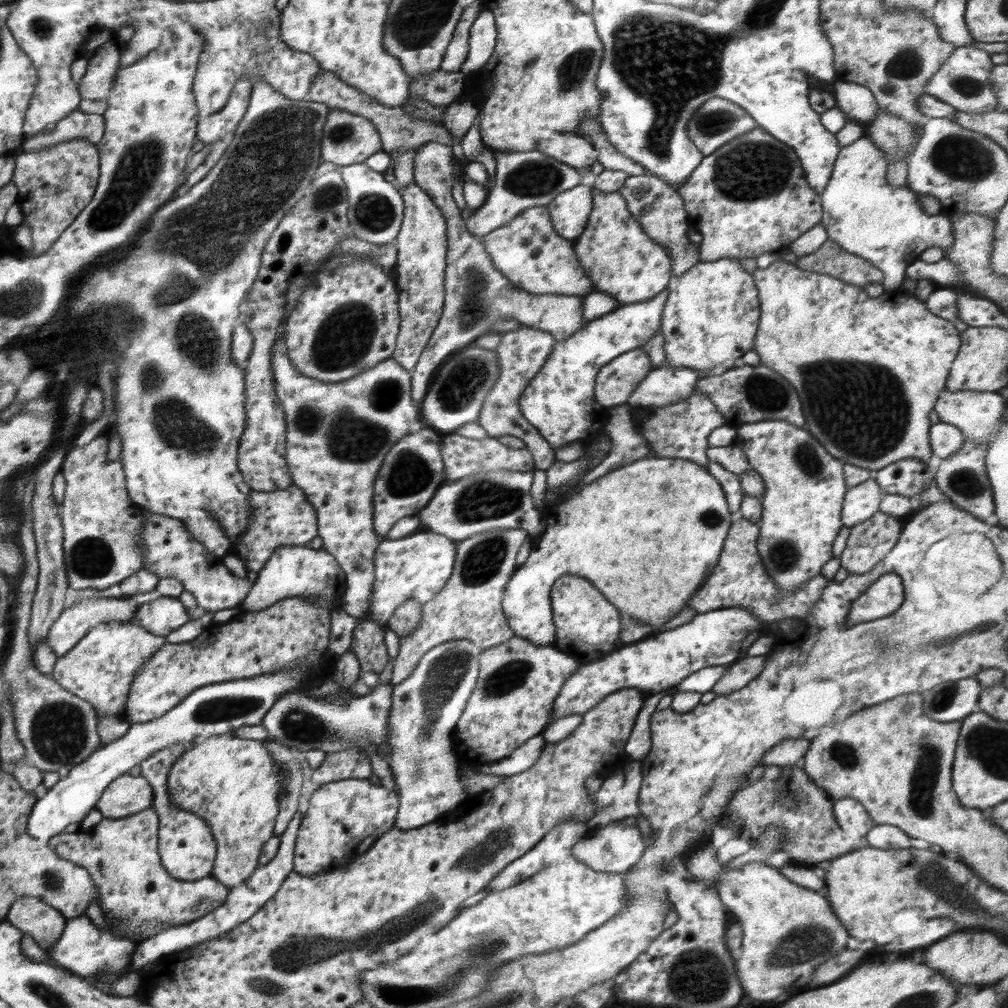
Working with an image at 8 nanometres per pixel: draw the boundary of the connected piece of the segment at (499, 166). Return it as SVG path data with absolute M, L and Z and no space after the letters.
M532 150L530 152L494 153L496 172L493 186L480 208L471 212L464 220L468 232L476 236L486 236L516 218L523 210L535 206L544 206L552 202L561 192L580 185L580 170L546 154Z

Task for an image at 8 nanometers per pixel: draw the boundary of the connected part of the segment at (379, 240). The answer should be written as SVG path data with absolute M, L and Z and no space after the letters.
M363 162L342 166L341 177L345 182L349 202L349 234L374 245L392 244L403 219L404 201L400 192L384 179L383 173L372 170Z

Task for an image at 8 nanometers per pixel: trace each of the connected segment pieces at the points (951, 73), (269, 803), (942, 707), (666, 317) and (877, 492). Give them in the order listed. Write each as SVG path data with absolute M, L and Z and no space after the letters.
M956 48L946 59L924 87L925 94L951 104L956 110L984 114L997 108L997 96L992 92L990 72L993 67L991 56L978 48Z
M226 733L201 739L200 743L195 744L195 747L188 749L182 756L180 756L169 770L168 794L171 804L177 806L177 808L183 808L188 812L193 812L196 816L203 818L207 822L217 844L217 853L211 875L214 880L217 880L220 884L226 886L228 890L236 888L239 884L242 884L254 872L254 869L259 865L258 859L264 843L274 837L273 828L279 811L278 795L280 790L278 789L282 787L282 780L285 778L285 774L281 773L277 768L279 768L279 766L275 763L270 751L267 748L264 748L263 743L254 739L234 737L230 733Z
M974 677L946 681L923 694L924 712L941 723L960 721L976 708L983 686Z
M739 259L700 261L675 278L664 305L659 332L664 337L665 366L693 368L702 376L731 369L736 358L753 350L759 325L760 300L753 276L742 269Z
M874 477L848 489L844 498L840 522L843 527L852 527L879 512L884 493Z

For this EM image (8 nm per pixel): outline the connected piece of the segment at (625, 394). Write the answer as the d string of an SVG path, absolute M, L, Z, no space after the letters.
M639 347L613 358L596 375L595 397L606 411L628 402L629 394L653 369L648 355Z

